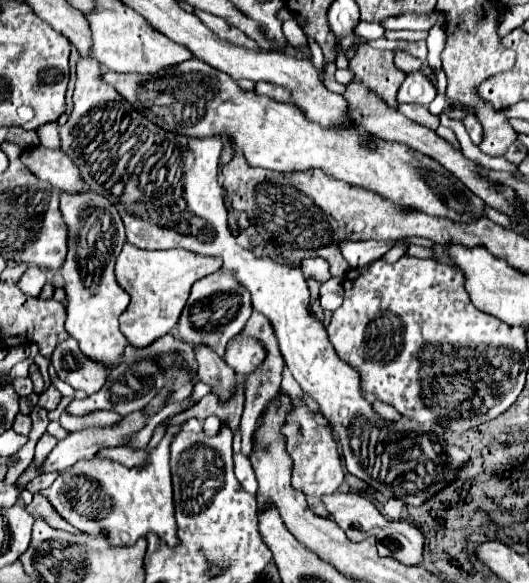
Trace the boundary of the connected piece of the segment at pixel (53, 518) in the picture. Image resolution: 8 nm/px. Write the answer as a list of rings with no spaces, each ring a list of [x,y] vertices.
[[[33,494],[33,502],[27,504],[25,510],[27,510],[33,518],[43,518],[51,528],[79,534],[73,526],[69,526],[69,522],[63,522],[63,518],[57,514],[57,510],[53,510],[53,506],[49,506],[49,500],[43,498],[41,494]]]

